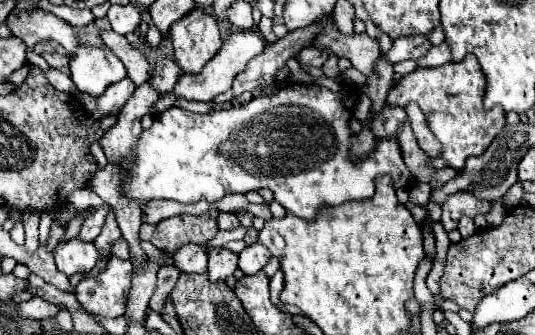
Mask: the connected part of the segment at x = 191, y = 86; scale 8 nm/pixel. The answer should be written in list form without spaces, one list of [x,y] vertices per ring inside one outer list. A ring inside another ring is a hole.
[[[250,28],[248,32],[238,32],[238,30],[230,32],[230,34],[224,38],[224,44],[222,44],[220,52],[202,68],[202,72],[180,76],[180,78],[178,78],[178,84],[174,86],[174,90],[172,90],[170,94],[166,94],[164,98],[160,98],[160,100],[154,104],[154,112],[164,112],[164,110],[168,110],[170,106],[174,106],[174,100],[178,100],[178,98],[212,102],[218,94],[222,94],[222,92],[226,92],[226,90],[230,88],[234,76],[240,74],[254,56],[262,54],[264,48],[266,48],[266,44],[264,44],[262,36],[258,34],[258,30],[254,30],[254,28]]]

